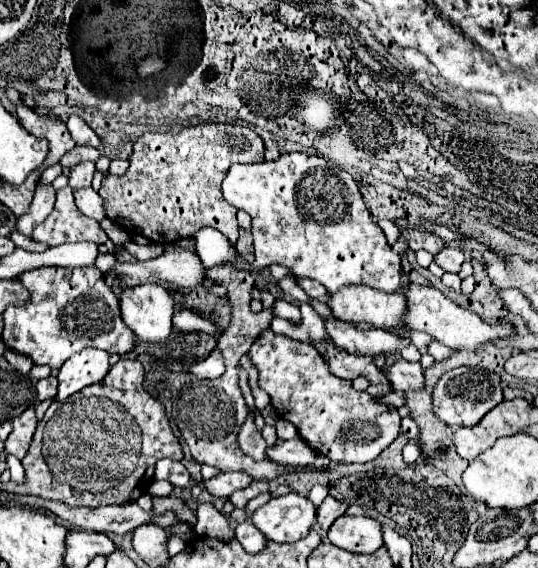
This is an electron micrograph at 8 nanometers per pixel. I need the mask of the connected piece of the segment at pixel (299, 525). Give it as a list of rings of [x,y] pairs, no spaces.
[[[296,492],[270,498],[262,508],[252,514],[254,526],[274,542],[294,542],[308,534],[314,524],[314,504]]]

